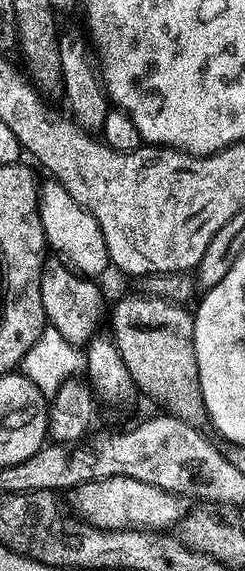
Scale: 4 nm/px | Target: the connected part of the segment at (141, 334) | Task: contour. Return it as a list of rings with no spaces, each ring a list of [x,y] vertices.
[[[139,296],[122,298],[112,313],[110,331],[116,349],[126,363],[128,376],[138,391],[140,389],[163,407],[161,410],[167,416],[201,426],[207,413],[193,341],[195,316],[183,304],[160,297]]]

